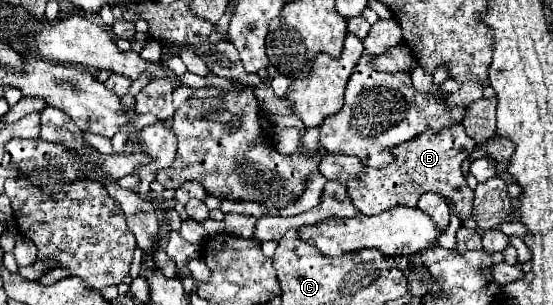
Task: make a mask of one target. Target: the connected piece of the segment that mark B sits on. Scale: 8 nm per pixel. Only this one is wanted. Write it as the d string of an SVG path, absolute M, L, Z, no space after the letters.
M452 125L440 133L434 133L428 129L426 133L414 137L414 141L406 141L406 143L398 145L392 151L394 161L390 165L386 165L384 169L368 167L366 173L362 173L362 177L358 181L350 179L346 191L352 199L352 203L364 215L378 215L378 213L384 213L384 211L400 207L400 205L416 207L422 193L436 191L444 199L452 201L454 211L460 219L466 219L472 213L474 191L468 187L466 177L460 171L460 165L474 151L474 147L476 147L476 143L466 135L462 125Z

